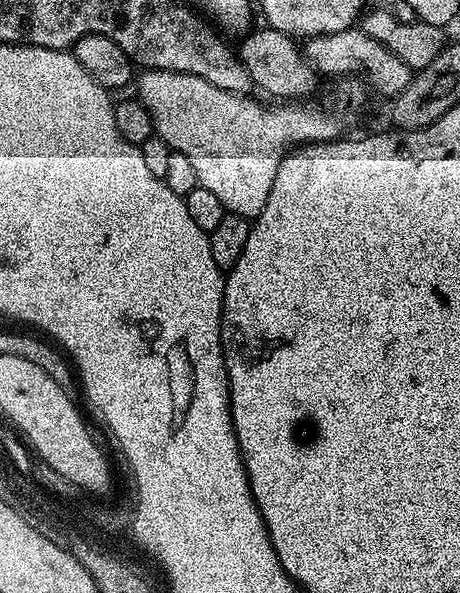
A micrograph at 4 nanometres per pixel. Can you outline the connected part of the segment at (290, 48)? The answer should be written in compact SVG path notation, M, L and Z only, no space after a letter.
M267 26L258 28L249 31L239 41L241 44L240 48L238 47L238 59L244 63L253 85L257 89L261 88L262 91L276 96L272 98L279 98L284 102L296 102L301 98L311 97L312 91L316 88L318 74L304 61L301 45L293 37L273 28Z

